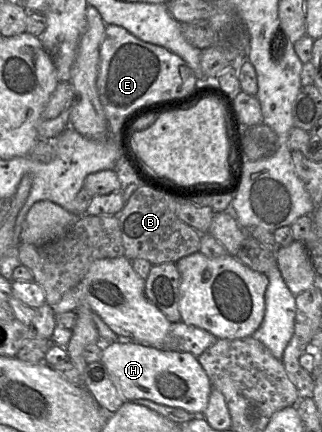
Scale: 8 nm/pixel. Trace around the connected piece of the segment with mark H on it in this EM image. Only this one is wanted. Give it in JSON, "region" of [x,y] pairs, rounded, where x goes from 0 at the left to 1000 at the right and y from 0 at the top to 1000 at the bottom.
{"region":[[[348,792],[320,799],[311,838],[329,847],[388,928],[457,924],[621,963],[643,944],[658,891],[615,829],[596,817],[432,794]]]}

